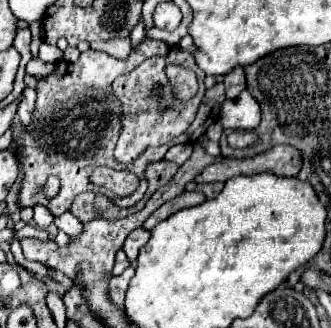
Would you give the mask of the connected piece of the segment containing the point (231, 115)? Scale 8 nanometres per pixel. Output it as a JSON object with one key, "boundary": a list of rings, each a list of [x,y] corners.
{"boundary":[[[244,90],[236,100],[226,100],[220,110],[220,122],[230,130],[254,130],[260,122],[260,106]]]}

